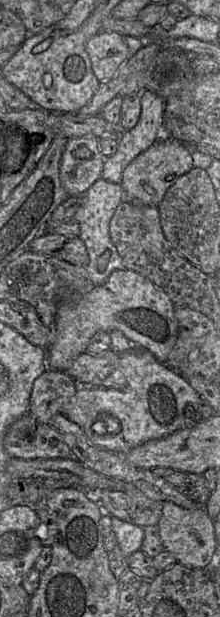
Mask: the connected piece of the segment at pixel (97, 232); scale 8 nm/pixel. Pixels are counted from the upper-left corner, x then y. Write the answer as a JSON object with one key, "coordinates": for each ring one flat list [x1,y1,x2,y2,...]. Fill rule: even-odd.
{"coordinates":[[100,178,82,194,82,204,73,217,80,225,79,238,85,243,89,255,89,263,86,266,86,270,95,286,102,285,114,270,126,269,109,234,111,218,118,205,124,199,124,191,120,184,112,183],[106,250,110,251,110,258,105,270,100,272,97,268,97,260]]}

